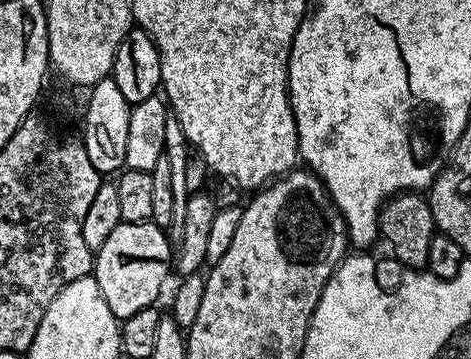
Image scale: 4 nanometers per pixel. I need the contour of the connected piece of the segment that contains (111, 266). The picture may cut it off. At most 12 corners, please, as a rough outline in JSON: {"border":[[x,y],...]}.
{"border":[[151,220],[123,223],[92,276],[115,317],[157,302],[172,241]]}

